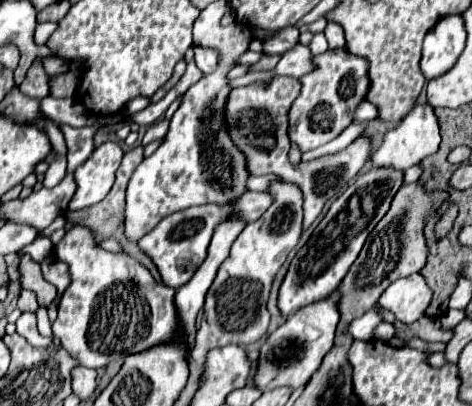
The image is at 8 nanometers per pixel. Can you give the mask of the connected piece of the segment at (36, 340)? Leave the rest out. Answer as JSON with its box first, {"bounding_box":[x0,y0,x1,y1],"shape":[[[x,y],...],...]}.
{"bounding_box":[16,312,52,346],"shape":[[[24,312],[18,322],[16,322],[16,332],[22,334],[30,344],[34,346],[50,346],[52,344],[52,338],[44,338],[38,334],[36,330],[36,314],[34,312]]]}

